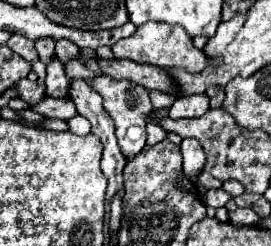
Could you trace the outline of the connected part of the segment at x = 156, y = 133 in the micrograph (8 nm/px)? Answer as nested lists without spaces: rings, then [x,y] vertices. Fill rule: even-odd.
[[[148,122],[148,126],[146,126],[146,134],[148,134],[148,146],[152,146],[152,144],[158,144],[158,142],[162,142],[164,138],[166,138],[166,132],[162,130],[162,126],[160,124],[156,124],[156,122]]]

